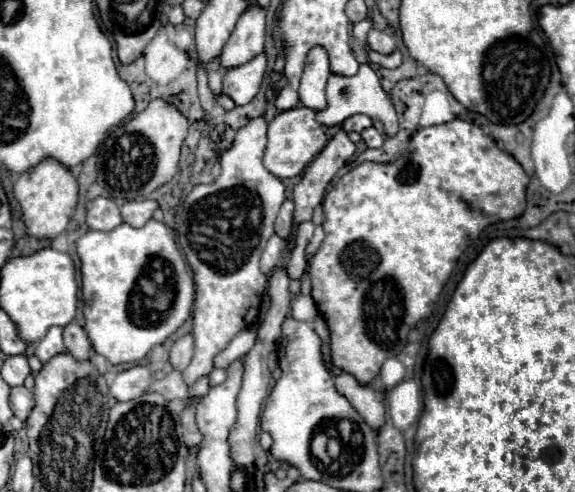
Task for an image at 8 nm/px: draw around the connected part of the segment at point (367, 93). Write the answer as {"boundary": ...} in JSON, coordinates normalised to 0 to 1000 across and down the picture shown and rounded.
{"boundary":[[[630,128],[623,148],[609,152],[609,157],[577,148],[570,157],[570,173],[567,173],[567,209],[570,209],[567,222],[550,226],[550,246],[567,254],[567,258],[591,254],[591,250],[598,250],[598,242],[630,230],[630,234],[640,234],[650,246],[650,258],[664,274],[685,274],[692,266],[692,238],[689,238],[689,222],[682,213],[682,201],[664,181],[657,148],[640,128]]]}

